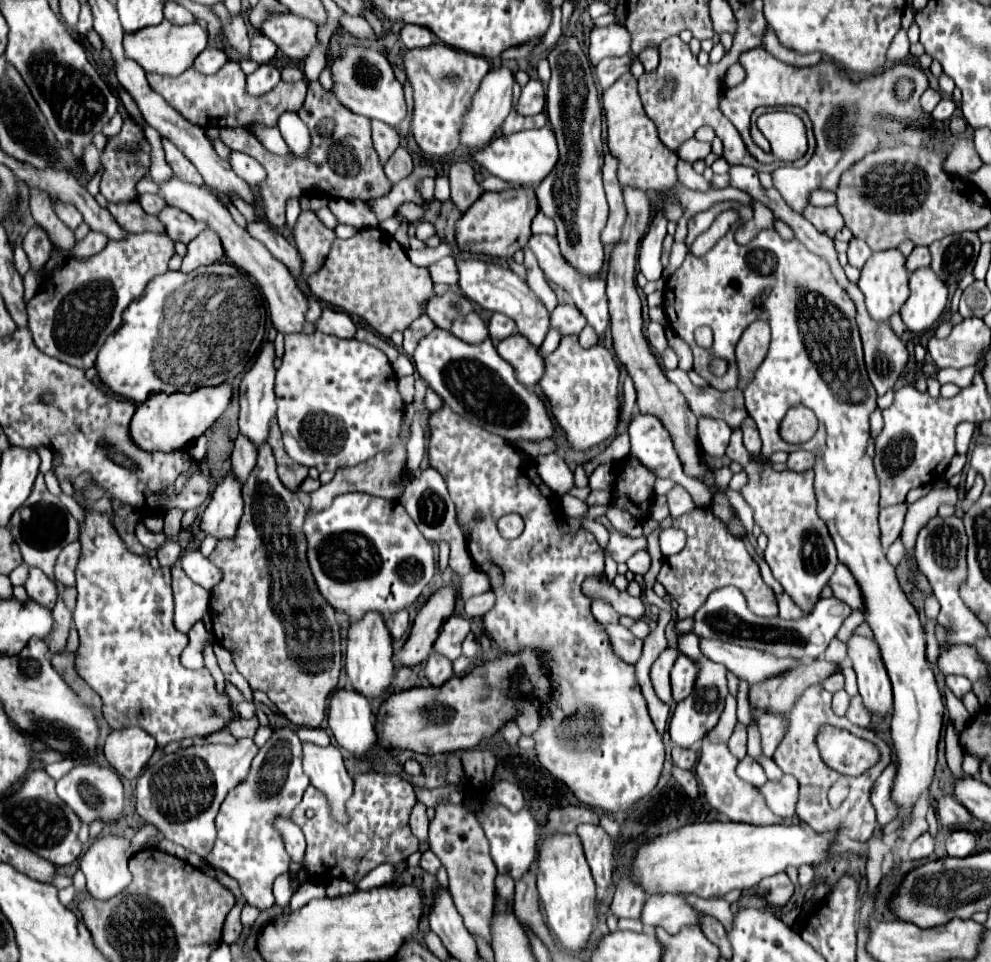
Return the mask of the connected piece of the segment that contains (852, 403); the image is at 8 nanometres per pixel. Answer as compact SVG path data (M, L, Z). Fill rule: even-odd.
M724 201L694 215L688 223L688 247L724 209L736 209L740 221L734 223L706 255L686 255L684 263L666 281L664 311L672 331L690 345L694 353L694 371L718 391L738 387L740 371L734 349L744 329L756 319L770 323L772 341L766 359L744 387L746 409L760 431L762 455L804 449L816 457L812 469L816 473L814 489L818 515L828 525L840 563L850 569L862 589L866 623L874 631L874 641L880 647L884 667L894 687L892 749L898 767L892 801L898 807L898 819L906 825L912 819L916 803L930 793L944 703L924 655L926 639L918 613L900 589L894 567L880 547L878 487L872 459L866 455L870 439L868 417L876 409L876 391L864 367L856 305L832 275L828 261L808 251L798 239L784 241L776 229L764 229L748 245L738 245L734 233L740 225L752 219L754 213L750 205ZM702 325L708 325L714 331L712 349L702 349L694 341L694 331ZM712 357L728 361L730 369L724 377L710 375L708 361ZM796 405L812 409L818 417L816 435L802 445L790 445L778 435L778 425L786 411Z

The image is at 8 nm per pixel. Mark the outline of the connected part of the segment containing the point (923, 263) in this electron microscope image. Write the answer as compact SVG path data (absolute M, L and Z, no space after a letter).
M914 247L914 251L910 253L910 257L906 259L906 269L910 273L914 273L916 269L922 269L922 267L928 267L930 265L930 253L928 253L928 247Z

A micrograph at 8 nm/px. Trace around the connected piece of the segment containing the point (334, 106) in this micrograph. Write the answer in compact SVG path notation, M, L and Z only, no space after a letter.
M318 81L308 83L308 97L302 109L298 111L298 117L310 129L312 143L306 157L298 157L294 153L274 155L266 147L262 147L246 129L230 129L230 127L220 129L220 139L226 147L254 157L266 169L268 175L258 185L258 193L260 193L260 205L264 209L264 215L268 223L272 223L272 227L284 225L284 205L290 197L302 197L316 191L320 195L332 193L332 199L352 201L352 199L382 197L390 191L392 185L386 179L380 167L378 155L372 147L368 117L360 117L344 109L344 105L336 103L336 97L332 95L332 91L324 91Z

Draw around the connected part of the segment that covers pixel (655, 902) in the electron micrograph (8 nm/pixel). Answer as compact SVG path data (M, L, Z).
M672 893L648 895L642 907L640 921L646 929L662 927L670 935L674 935L684 925L698 925L698 911L694 911L690 905L686 905L684 901L680 901L680 897Z

